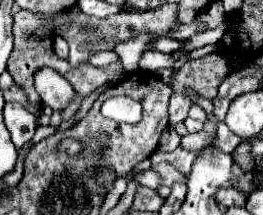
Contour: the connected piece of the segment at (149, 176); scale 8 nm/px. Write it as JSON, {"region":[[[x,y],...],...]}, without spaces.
{"region":[[[154,169],[140,171],[140,173],[136,173],[134,179],[136,179],[140,185],[146,185],[146,187],[160,187],[160,175],[158,175]]]}

